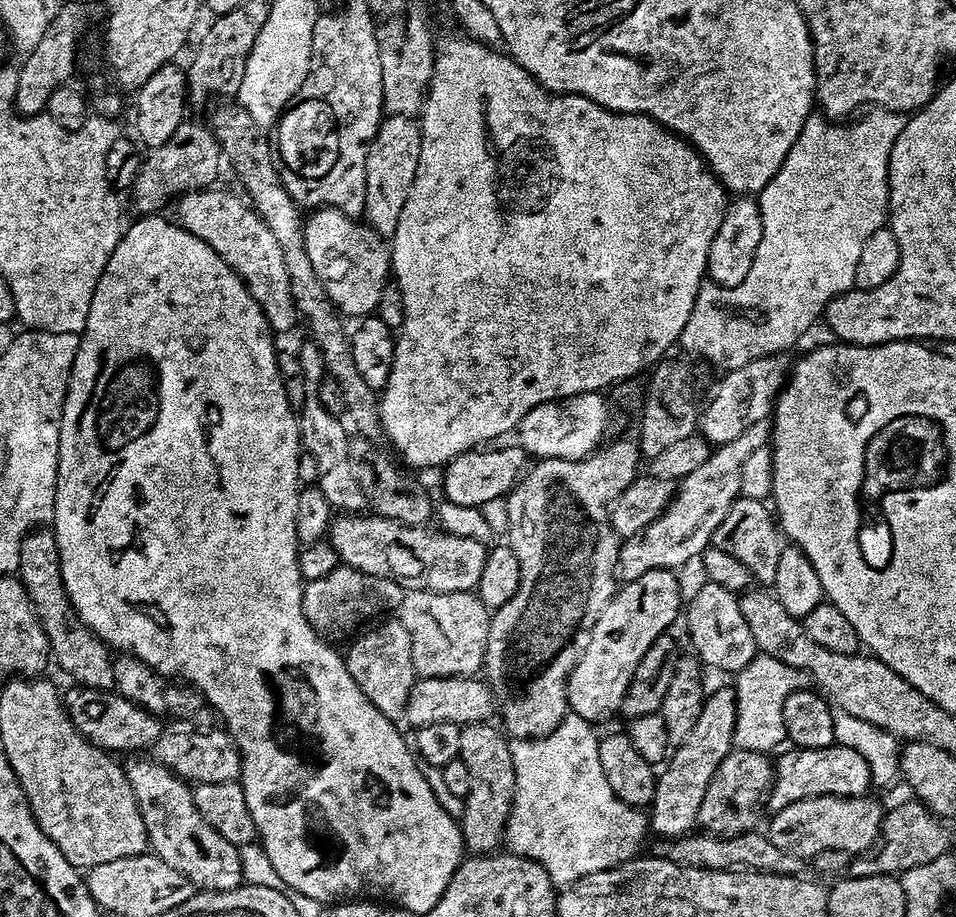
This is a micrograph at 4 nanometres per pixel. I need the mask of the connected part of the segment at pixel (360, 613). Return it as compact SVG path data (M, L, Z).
M341 566L321 580L310 580L304 585L304 613L314 631L325 638L348 632L367 616L379 617L387 608L399 609L405 589L394 580L369 576L355 568Z

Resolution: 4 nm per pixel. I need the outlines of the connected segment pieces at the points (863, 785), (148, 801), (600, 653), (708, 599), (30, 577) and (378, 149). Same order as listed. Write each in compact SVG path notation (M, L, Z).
M833 746L818 750L793 747L788 751L792 752L781 751L781 756L774 760L774 775L766 796L766 804L768 802L772 812L815 796L863 796L869 791L872 775L854 750Z
M156 758L136 760L127 765L126 771L146 826L151 851L164 862L170 862L174 870L181 872L197 889L221 892L239 888L244 880L240 848L222 838L222 834L202 818L192 801L192 788Z
M666 568L646 570L638 578L627 581L604 607L587 633L568 678L571 715L597 722L617 711L632 681L637 660L665 633L668 620L674 619L679 612L681 615L680 584L676 576L675 571Z
M704 582L700 589L692 596L692 601L687 601L686 616L688 612L688 636L692 639L691 651L698 657L701 665L712 668L721 668L724 672L735 674L741 672L744 667L753 660L758 651L756 649L755 640L750 634L750 628L746 624L746 620L739 612L737 597L731 590L724 588L722 585Z
M40 526L28 533L20 543L20 580L28 595L28 602L36 614L36 621L42 626L48 639L48 651L54 664L81 688L97 690L115 689L114 656L107 644L86 627L72 608L70 598L64 589L60 573L60 555L56 533L51 527Z
M388 114L381 119L380 128L368 148L366 158L363 215L367 223L371 224L382 237L390 238L398 230L398 218L410 194L410 186L416 177L421 154L420 126L413 117Z

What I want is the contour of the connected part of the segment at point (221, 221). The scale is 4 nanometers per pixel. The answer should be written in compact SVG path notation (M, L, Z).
M189 190L175 201L176 216L180 227L194 234L206 246L210 246L238 274L238 278L250 290L254 302L262 310L268 327L273 333L288 332L298 321L296 303L290 294L290 274L286 274L286 262L282 258L282 246L278 246L278 238L274 238L274 230L266 226L266 222L256 213L255 208L249 206L243 199L239 200L232 192L208 192L212 190Z

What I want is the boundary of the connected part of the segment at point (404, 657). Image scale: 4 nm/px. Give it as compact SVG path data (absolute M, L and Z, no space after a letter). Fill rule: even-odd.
M399 618L381 619L377 628L364 632L343 653L344 664L350 670L350 678L358 682L362 694L374 705L387 720L396 722L401 719L408 705L408 695L418 677L412 668L410 658L410 634L402 626Z

